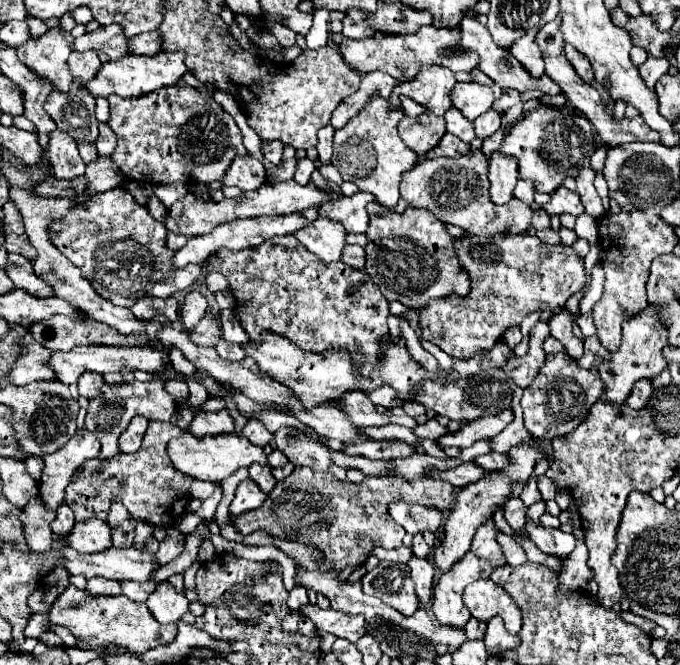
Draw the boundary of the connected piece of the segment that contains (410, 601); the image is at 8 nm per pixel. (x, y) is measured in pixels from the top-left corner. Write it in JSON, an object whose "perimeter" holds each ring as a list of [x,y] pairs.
{"perimeter":[[[380,562],[372,572],[362,578],[362,588],[370,596],[378,596],[384,604],[396,608],[404,616],[418,610],[418,596],[410,578],[408,564]]]}

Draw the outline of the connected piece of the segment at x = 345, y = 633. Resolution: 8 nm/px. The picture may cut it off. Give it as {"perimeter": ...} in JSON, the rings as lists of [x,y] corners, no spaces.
{"perimeter":[[[306,604],[300,610],[314,622],[320,632],[330,632],[338,638],[348,638],[350,642],[358,642],[366,634],[364,616],[350,616],[334,608],[324,610],[318,604]]]}

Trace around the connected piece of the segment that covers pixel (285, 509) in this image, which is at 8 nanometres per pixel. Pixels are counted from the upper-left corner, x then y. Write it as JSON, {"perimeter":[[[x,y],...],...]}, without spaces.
{"perimeter":[[[298,466],[288,478],[276,482],[274,490],[258,510],[244,512],[244,516],[234,518],[234,522],[244,536],[256,530],[268,530],[276,538],[296,540],[318,548],[322,550],[326,564],[344,570],[346,566],[362,566],[376,546],[398,548],[402,544],[404,528],[392,524],[392,518],[388,516],[388,504],[392,500],[428,504],[444,512],[454,500],[454,490],[442,480],[406,480],[390,472],[366,476],[360,484],[352,484],[348,480],[340,482],[332,472],[314,472]]]}

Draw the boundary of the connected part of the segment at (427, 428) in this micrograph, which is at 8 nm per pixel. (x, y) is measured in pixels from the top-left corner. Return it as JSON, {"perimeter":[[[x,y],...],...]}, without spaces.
{"perimeter":[[[432,418],[432,420],[428,420],[426,424],[416,426],[412,432],[414,432],[414,436],[416,436],[416,438],[430,438],[430,440],[438,440],[440,436],[444,436],[444,434],[446,434],[446,428],[444,428],[444,426],[440,426],[440,424],[436,422],[436,418]]]}

